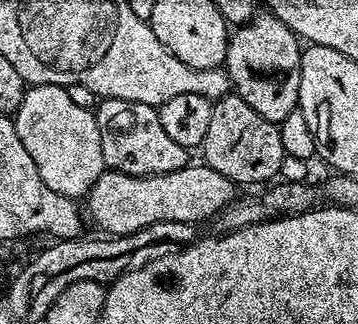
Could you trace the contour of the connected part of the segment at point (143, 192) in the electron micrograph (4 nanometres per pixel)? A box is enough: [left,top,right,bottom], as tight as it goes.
[87,163,238,235]

